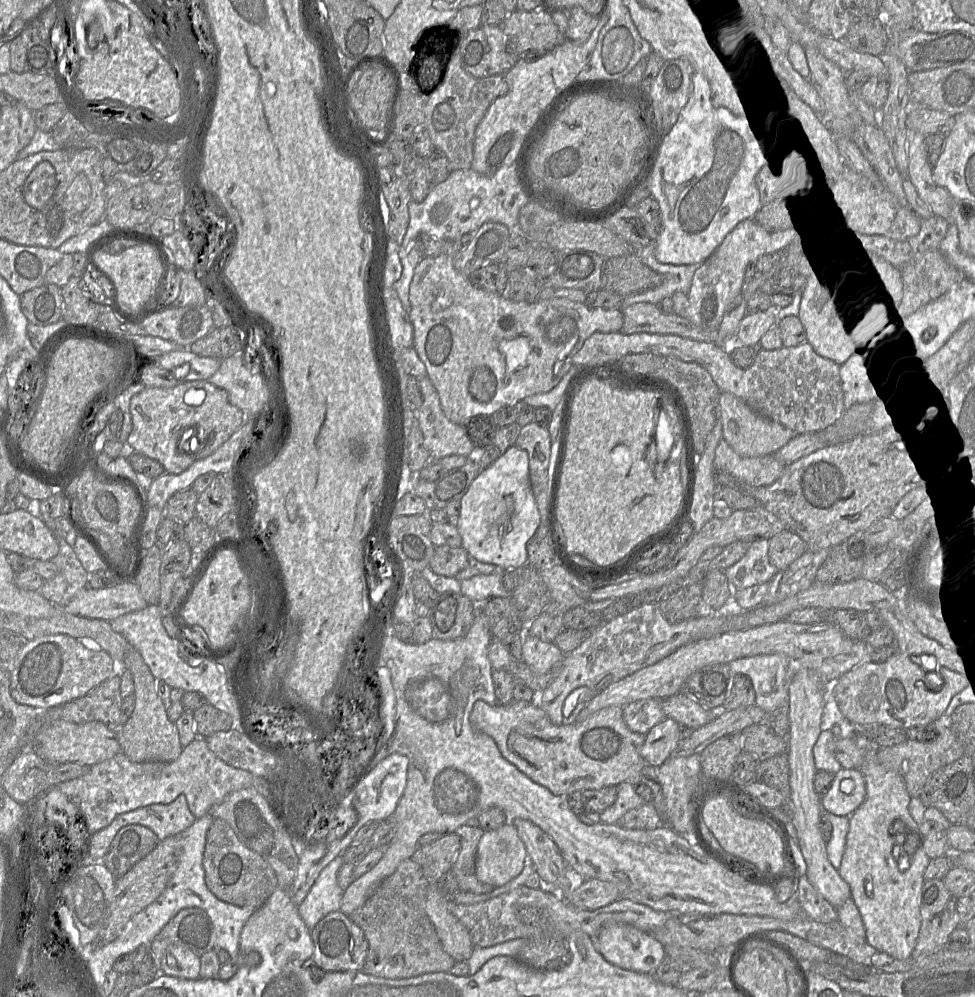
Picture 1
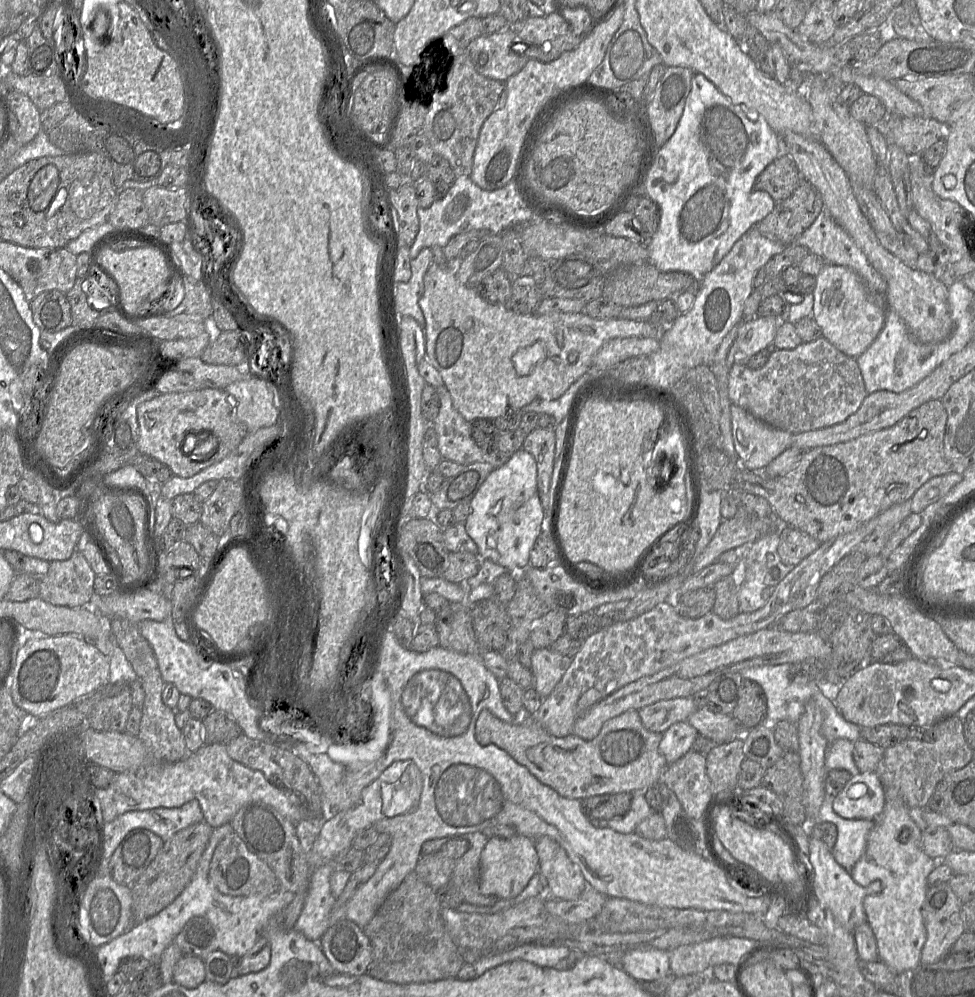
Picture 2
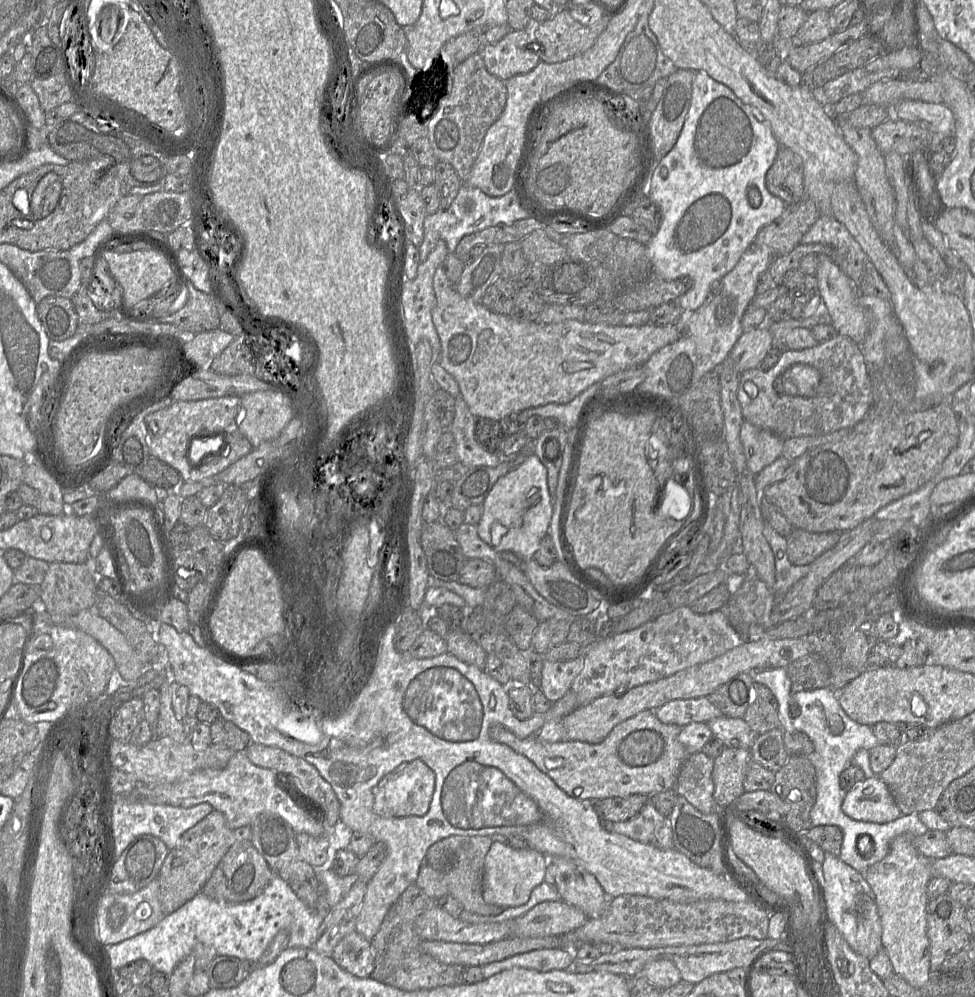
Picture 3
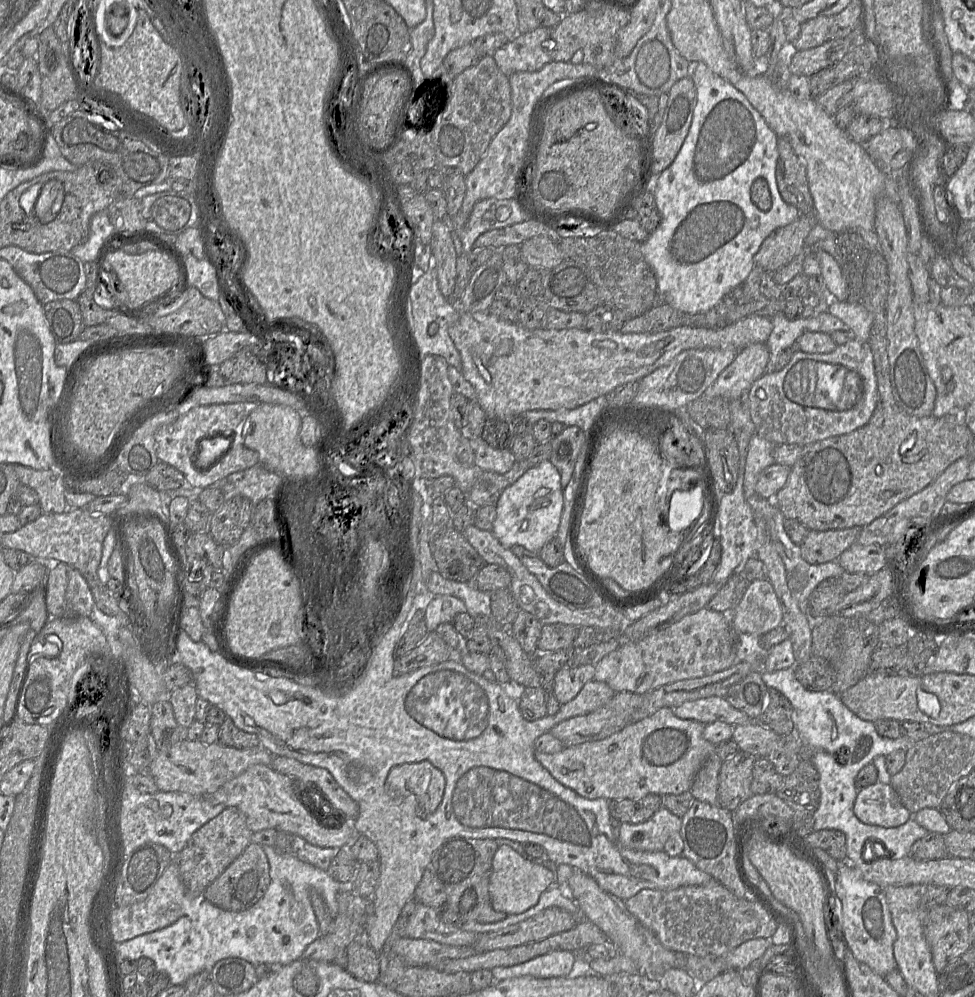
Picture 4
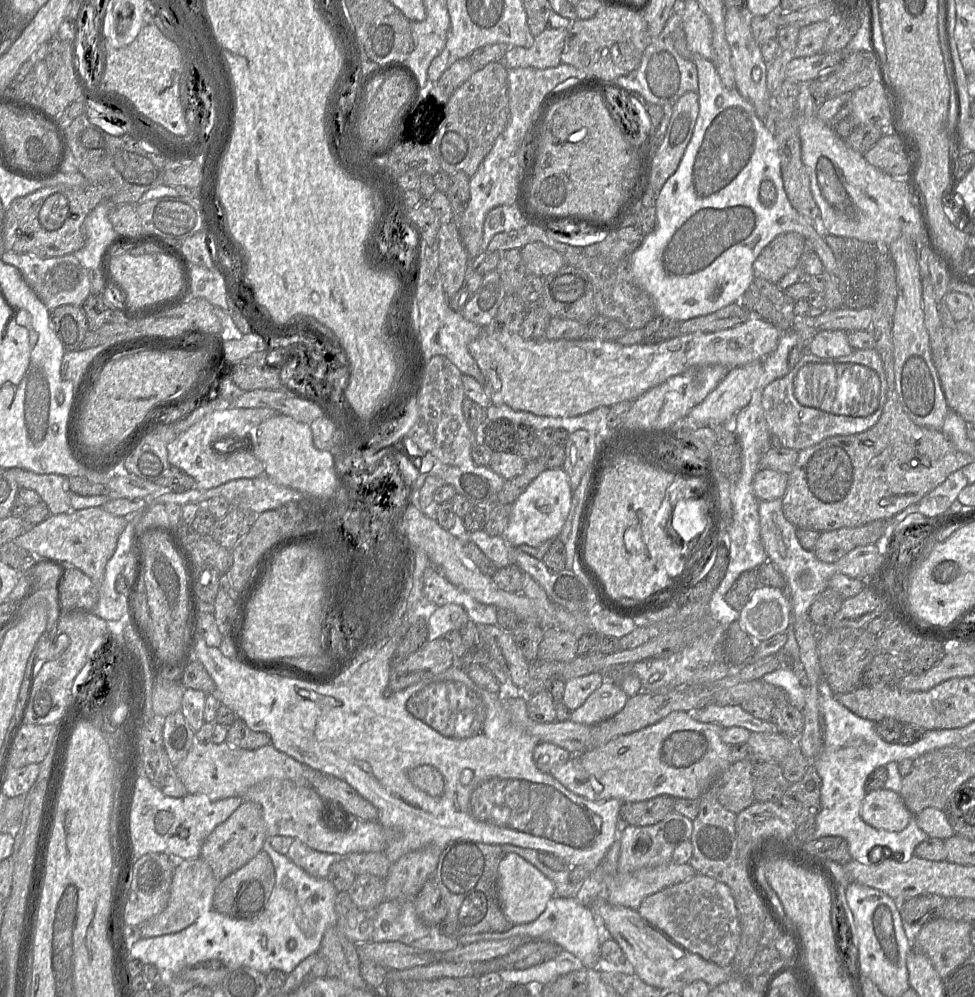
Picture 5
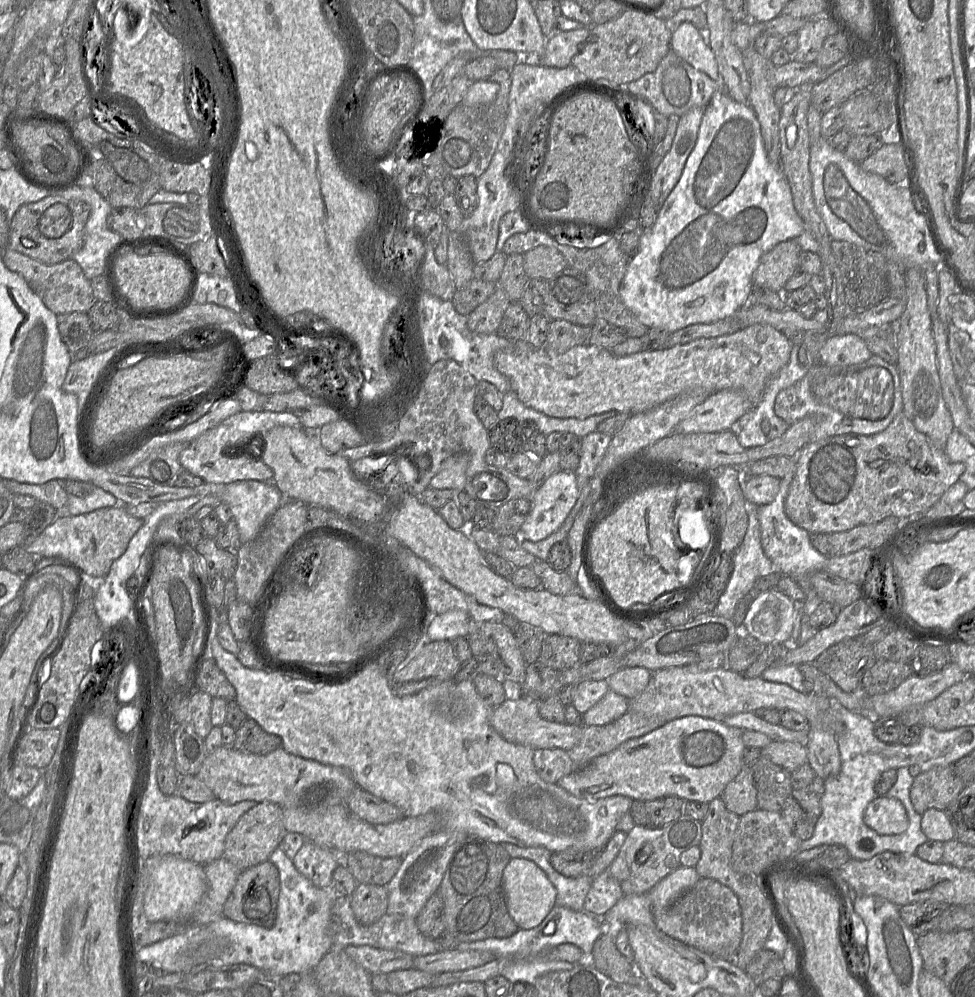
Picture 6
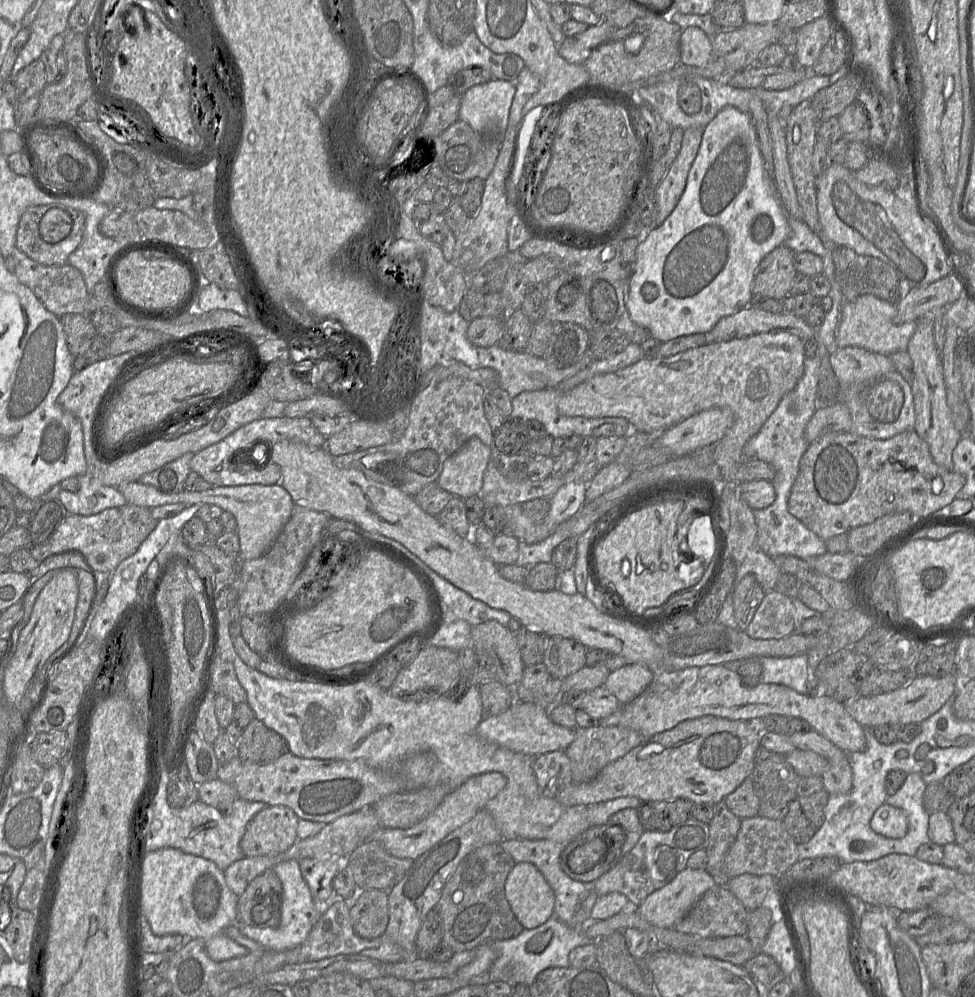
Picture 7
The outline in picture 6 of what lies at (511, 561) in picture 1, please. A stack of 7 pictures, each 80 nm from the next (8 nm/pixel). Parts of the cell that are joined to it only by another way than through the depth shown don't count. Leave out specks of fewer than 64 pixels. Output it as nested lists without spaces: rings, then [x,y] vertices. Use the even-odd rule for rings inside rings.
[[[560,469],[539,484],[532,495],[532,507],[519,532],[514,535],[519,544],[521,540],[537,542],[557,531],[579,498],[579,486],[575,471]]]

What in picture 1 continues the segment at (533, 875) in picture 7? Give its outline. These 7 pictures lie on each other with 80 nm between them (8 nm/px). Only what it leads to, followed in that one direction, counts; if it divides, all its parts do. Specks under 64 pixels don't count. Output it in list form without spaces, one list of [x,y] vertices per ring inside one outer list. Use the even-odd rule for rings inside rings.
[[[512,822],[485,831],[478,845],[476,876],[483,883],[503,886],[522,872],[527,855]]]

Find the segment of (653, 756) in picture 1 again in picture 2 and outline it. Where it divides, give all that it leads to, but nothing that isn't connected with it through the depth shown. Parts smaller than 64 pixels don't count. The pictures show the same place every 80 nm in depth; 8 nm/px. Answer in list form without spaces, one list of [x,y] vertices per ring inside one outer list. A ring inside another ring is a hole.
[[[687,721],[674,723],[661,734],[659,751],[669,765],[693,750],[698,736],[698,731]]]

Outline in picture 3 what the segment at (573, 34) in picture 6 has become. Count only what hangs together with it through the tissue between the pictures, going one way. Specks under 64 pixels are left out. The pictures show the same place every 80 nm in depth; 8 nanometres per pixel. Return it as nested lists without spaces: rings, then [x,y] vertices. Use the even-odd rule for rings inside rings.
[[[533,22],[526,31],[510,30],[498,43],[480,50],[487,70],[503,81],[533,70],[541,61],[539,55],[527,48],[534,40]]]

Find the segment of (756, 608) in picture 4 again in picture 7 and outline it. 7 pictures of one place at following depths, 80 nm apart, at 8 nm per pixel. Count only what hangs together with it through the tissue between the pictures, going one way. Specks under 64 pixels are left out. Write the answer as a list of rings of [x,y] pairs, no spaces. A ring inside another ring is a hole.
[[[778,591],[768,592],[745,630],[755,639],[780,639],[798,630],[798,615],[792,598]]]

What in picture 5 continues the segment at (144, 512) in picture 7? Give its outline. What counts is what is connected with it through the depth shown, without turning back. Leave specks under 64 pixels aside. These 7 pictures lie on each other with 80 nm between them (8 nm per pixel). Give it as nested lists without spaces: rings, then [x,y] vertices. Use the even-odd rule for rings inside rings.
[[[102,507],[51,514],[30,530],[24,531],[14,540],[14,543],[52,562],[70,563],[88,576],[99,590],[104,579],[106,565],[113,556],[119,536],[129,521],[135,521],[135,525],[138,523],[138,519],[117,516],[106,512]]]

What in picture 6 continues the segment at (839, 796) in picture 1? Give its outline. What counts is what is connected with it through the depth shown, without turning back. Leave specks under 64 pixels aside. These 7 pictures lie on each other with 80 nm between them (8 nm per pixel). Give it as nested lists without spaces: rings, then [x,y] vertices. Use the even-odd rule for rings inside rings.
[[[878,795],[866,807],[864,823],[880,835],[898,835],[908,828],[908,817],[903,804],[887,795]]]

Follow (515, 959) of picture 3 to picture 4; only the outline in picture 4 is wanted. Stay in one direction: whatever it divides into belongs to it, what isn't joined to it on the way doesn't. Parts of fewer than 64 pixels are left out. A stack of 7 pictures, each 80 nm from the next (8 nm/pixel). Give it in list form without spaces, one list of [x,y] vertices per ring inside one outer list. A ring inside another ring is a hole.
[[[568,950],[552,951],[514,966],[495,967],[491,969],[491,973],[495,981],[521,976],[568,977],[579,955],[585,956],[585,953],[578,952],[577,955],[574,955],[572,951]]]

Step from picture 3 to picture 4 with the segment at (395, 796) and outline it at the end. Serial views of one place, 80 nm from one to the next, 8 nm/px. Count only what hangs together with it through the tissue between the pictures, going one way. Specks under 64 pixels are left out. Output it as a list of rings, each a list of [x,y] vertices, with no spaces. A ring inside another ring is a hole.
[[[428,758],[418,761],[419,765],[406,767],[405,776],[409,780],[404,789],[413,794],[425,814],[434,812],[440,805],[444,790],[445,778],[440,770]]]

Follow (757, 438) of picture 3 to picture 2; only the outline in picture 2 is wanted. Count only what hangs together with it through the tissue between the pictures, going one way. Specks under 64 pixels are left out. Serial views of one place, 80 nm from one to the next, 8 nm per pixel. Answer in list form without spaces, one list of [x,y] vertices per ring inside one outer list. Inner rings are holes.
[[[736,404],[731,405],[731,427],[740,464],[742,468],[753,472],[763,471],[774,458],[792,445],[793,434],[762,422]]]

